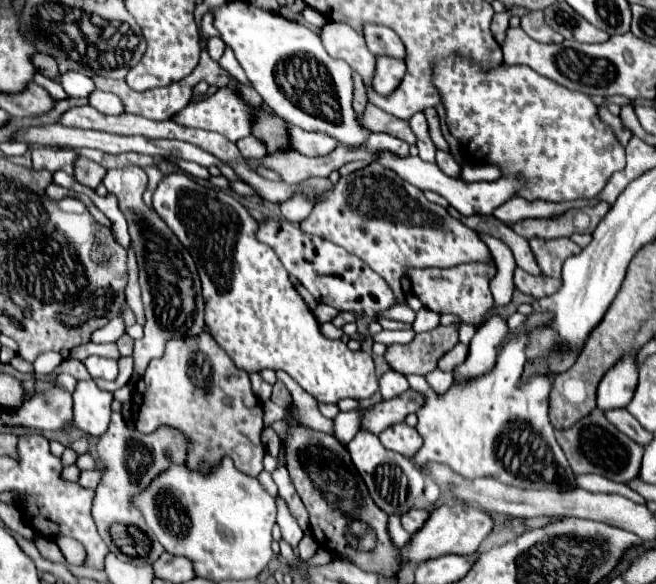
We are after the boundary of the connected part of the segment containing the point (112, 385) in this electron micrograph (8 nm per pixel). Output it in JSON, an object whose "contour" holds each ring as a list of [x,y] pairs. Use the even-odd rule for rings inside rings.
{"contour":[[[127,356],[127,358],[119,358],[119,376],[113,380],[113,382],[107,382],[107,380],[95,380],[99,388],[107,390],[107,392],[115,392],[119,390],[121,386],[125,386],[131,378],[131,372],[133,372],[133,358]]]}

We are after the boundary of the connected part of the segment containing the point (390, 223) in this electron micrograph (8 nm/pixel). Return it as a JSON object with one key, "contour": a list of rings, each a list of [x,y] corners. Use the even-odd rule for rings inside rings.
{"contour":[[[377,162],[339,178],[333,194],[325,194],[323,202],[301,222],[301,228],[337,246],[345,246],[345,250],[359,256],[393,286],[399,304],[405,302],[399,286],[405,266],[449,268],[465,262],[491,260],[489,248],[479,240],[475,230],[457,222],[443,206],[429,202],[417,186]]]}

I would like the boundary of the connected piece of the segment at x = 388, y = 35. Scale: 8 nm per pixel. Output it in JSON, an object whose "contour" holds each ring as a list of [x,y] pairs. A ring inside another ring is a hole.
{"contour":[[[365,24],[363,36],[365,36],[367,48],[373,54],[389,54],[393,58],[403,58],[401,38],[397,38],[397,34],[391,28],[379,26],[379,24]]]}

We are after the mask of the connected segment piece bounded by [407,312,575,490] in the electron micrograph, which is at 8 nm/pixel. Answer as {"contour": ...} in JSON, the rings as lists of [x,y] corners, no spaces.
{"contour":[[[549,312],[529,314],[523,330],[503,344],[497,362],[489,372],[465,382],[455,380],[445,394],[435,394],[423,376],[407,376],[409,386],[423,396],[415,426],[423,438],[423,446],[415,454],[417,462],[447,462],[457,474],[469,480],[489,476],[519,488],[575,488],[575,474],[569,470],[549,422],[549,392],[553,378],[549,374],[535,374],[527,382],[521,380],[525,364],[529,362],[525,354],[529,334],[535,328],[549,326],[551,320],[553,314]]]}

